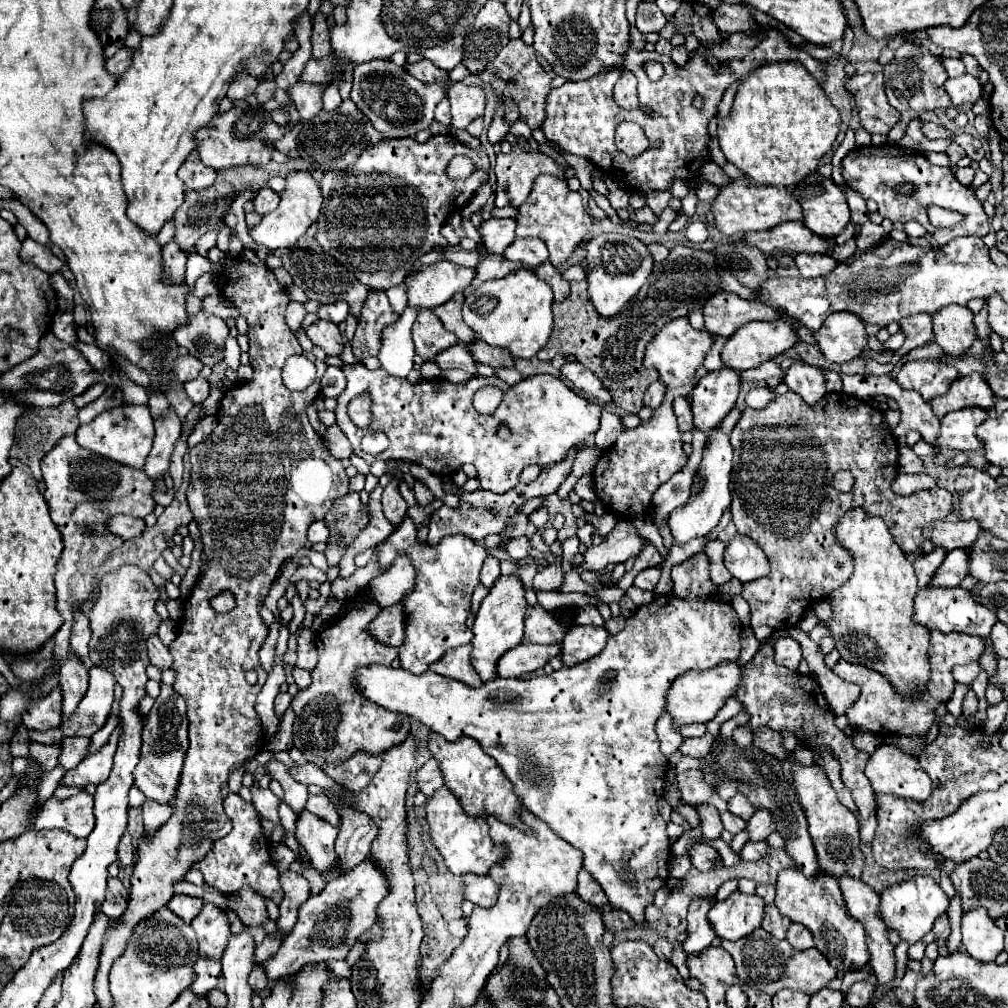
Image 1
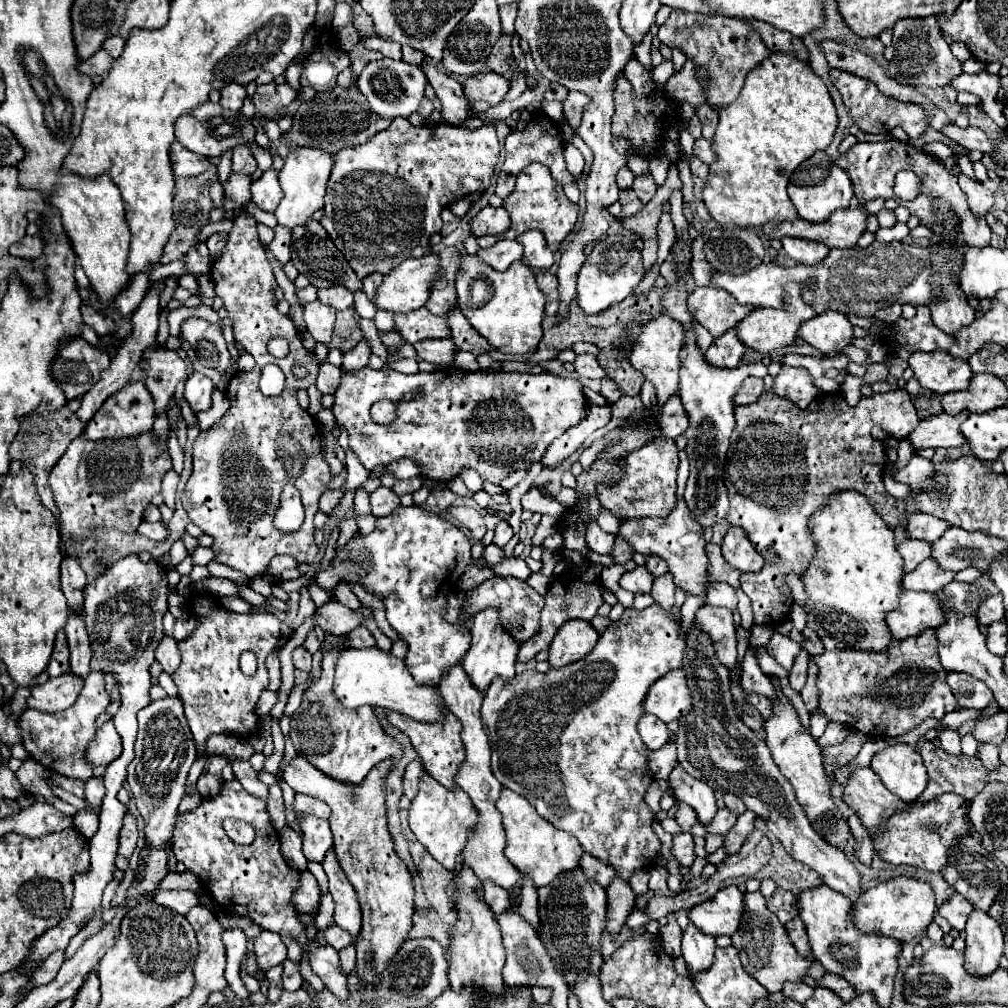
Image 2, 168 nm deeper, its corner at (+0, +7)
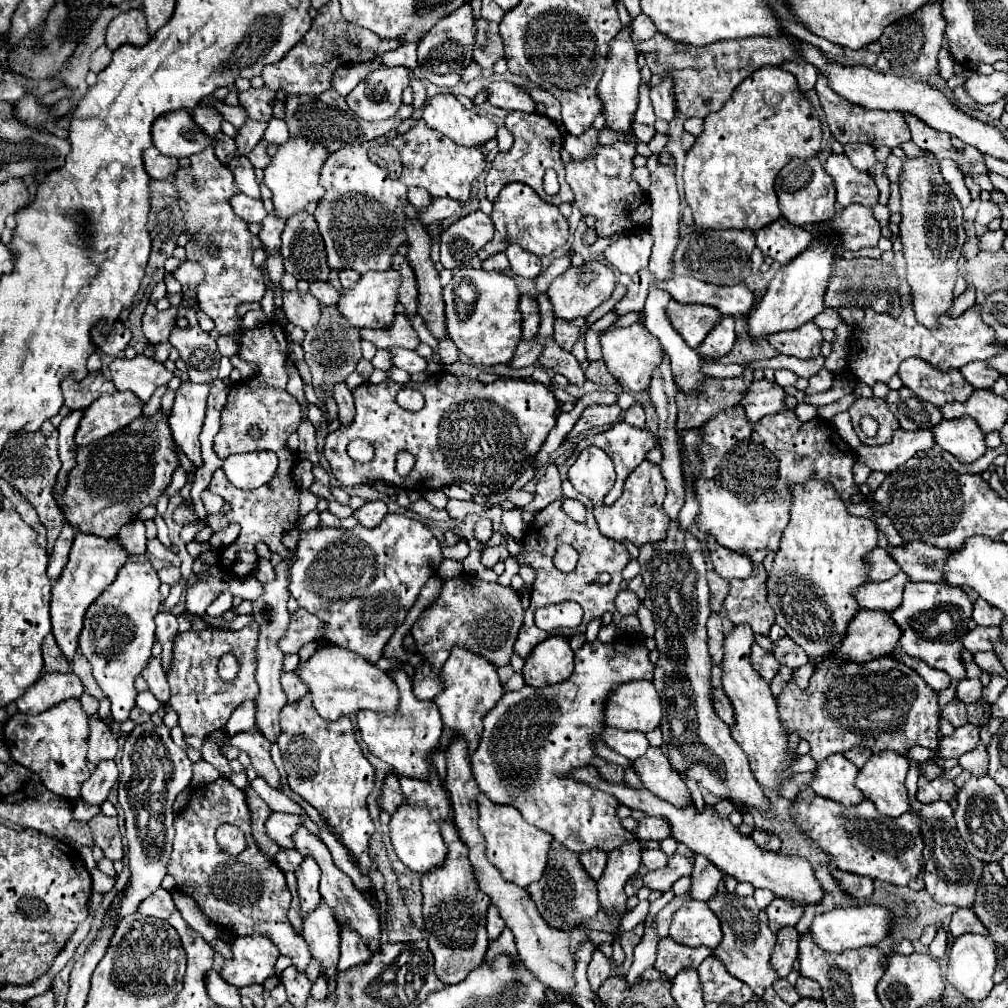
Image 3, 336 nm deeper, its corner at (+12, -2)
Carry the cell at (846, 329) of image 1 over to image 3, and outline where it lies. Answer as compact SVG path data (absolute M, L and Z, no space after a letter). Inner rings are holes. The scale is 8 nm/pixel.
M809 321L793 331L781 331L767 337L773 349L777 349L783 355L793 355L799 359L811 359L819 355L819 347L823 341L821 329Z

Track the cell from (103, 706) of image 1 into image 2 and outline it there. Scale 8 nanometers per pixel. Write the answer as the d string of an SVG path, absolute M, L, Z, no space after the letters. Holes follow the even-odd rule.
M91 670L89 680L85 680L85 686L77 698L77 702L67 708L65 712L59 714L43 714L37 710L25 710L19 716L19 728L21 728L21 738L23 746L29 752L33 760L43 764L45 768L59 772L69 778L79 778L79 780L89 780L93 776L93 766L85 762L85 748L95 736L95 720L105 708L109 706L111 698L105 690L105 680L103 672Z

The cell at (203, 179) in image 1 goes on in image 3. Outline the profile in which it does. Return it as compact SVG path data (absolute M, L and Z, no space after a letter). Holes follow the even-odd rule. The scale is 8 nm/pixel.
M149 147L143 151L143 165L145 171L151 179L165 179L165 177L173 177L179 169L177 159L175 157L167 157L157 153L155 147Z

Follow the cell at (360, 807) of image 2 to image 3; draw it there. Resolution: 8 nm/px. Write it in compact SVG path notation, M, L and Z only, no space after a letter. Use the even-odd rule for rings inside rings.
M255 727L249 731L235 733L231 737L231 745L239 747L241 751L245 751L251 757L251 765L259 777L263 777L273 789L281 789L279 771L277 771L277 767L269 755L271 745L265 741L265 737L261 737L261 733Z

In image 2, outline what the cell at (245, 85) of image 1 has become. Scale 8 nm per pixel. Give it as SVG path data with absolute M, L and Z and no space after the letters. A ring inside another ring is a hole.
M227 84L227 86L221 90L221 106L223 106L225 110L237 112L237 110L241 110L241 106L243 106L243 102L245 102L245 96L247 96L245 86L241 86L241 84Z

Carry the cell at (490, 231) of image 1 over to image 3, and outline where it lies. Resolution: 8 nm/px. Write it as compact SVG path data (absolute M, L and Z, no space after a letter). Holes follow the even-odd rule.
M473 211L459 221L451 223L441 233L441 265L445 269L457 269L463 259L477 255L477 251L493 237L491 217L483 211Z

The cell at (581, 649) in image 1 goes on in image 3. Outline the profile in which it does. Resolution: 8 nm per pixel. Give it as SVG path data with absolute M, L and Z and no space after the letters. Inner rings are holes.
M549 637L525 657L523 679L529 687L545 687L563 683L573 671L573 651L565 637Z

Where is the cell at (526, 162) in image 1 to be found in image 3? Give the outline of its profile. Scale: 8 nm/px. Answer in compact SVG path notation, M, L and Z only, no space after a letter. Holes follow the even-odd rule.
M509 113L505 117L505 127L511 131L513 135L513 147L505 153L497 153L493 163L491 163L491 169L487 173L487 179L485 179L485 185L487 185L487 199L489 201L495 201L495 197L499 195L499 191L507 185L507 183L513 183L513 181L519 181L519 183L525 183L529 187L535 189L537 195L543 197L543 201L551 203L551 205L561 205L561 203L571 203L573 201L573 191L569 189L569 185L565 183L565 165L559 157L559 151L563 147L563 135L559 131L559 127L555 127L555 121L551 121L549 117L545 115L537 115L537 113ZM547 169L555 169L557 171L557 177L559 177L559 183L561 183L561 189L557 195L547 195L543 191L543 175Z

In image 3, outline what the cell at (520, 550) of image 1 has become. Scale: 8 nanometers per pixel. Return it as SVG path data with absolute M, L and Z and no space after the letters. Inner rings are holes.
M479 519L475 525L475 539L479 539L479 543L487 543L491 539L493 531L491 531L491 521L489 519Z

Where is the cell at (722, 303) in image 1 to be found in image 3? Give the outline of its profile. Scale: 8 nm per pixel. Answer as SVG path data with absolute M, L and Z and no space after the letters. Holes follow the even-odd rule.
M669 301L665 315L691 349L697 349L709 329L713 329L721 319L721 313L717 313L717 309L709 309L709 305L681 305L677 301Z

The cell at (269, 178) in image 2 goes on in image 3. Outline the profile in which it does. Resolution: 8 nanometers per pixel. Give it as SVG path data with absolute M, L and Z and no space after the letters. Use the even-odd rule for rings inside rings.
M237 193L237 195L231 197L231 207L247 223L261 223L267 217L263 201L247 197L243 193Z

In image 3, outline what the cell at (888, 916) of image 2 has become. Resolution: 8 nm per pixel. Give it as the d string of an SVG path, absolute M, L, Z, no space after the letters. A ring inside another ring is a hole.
M845 905L845 907L837 907L829 913L821 913L815 915L809 933L815 941L817 947L821 947L823 951L829 953L841 953L847 949L859 949L865 945L877 945L879 941L883 941L889 935L889 923L891 923L891 915L875 905L867 905L867 907L859 907L859 905Z

